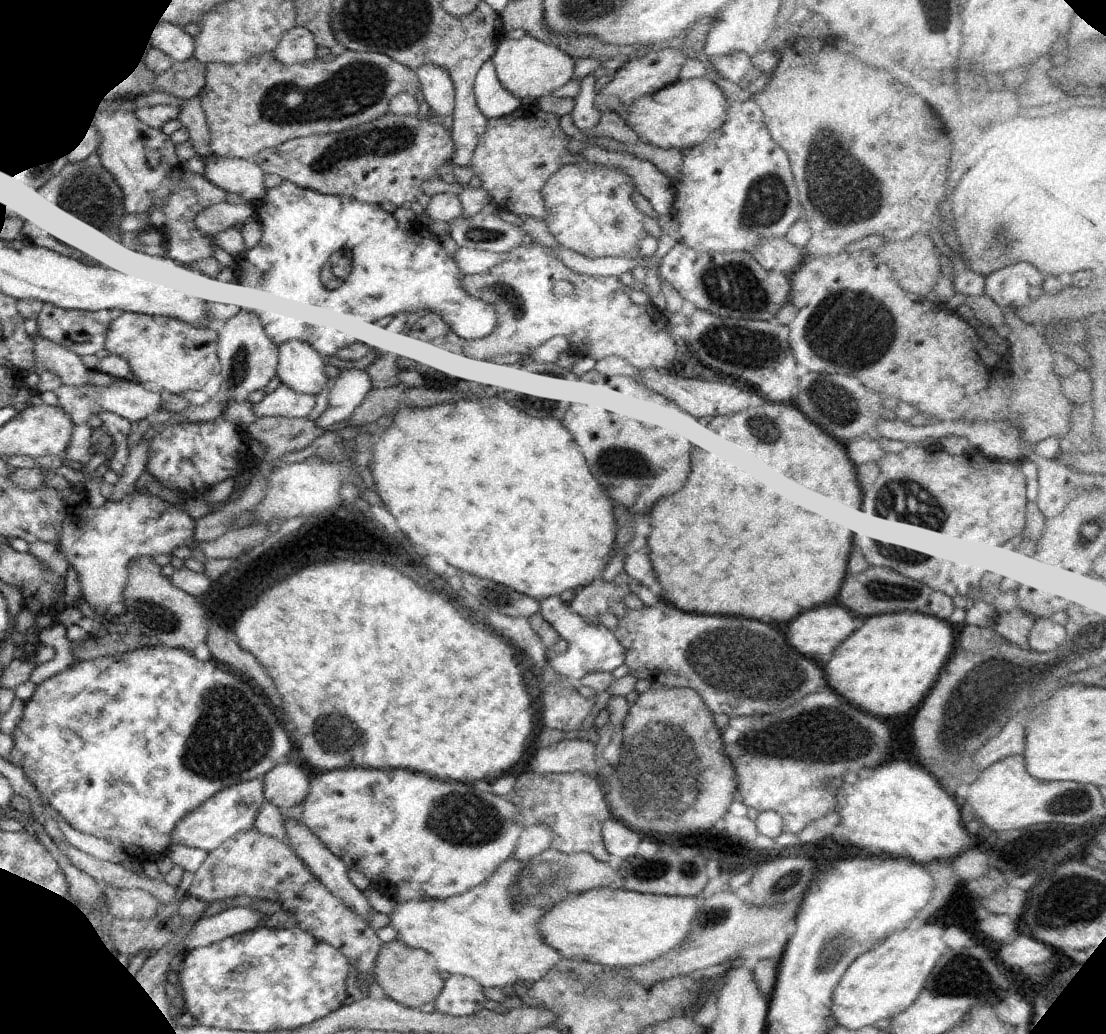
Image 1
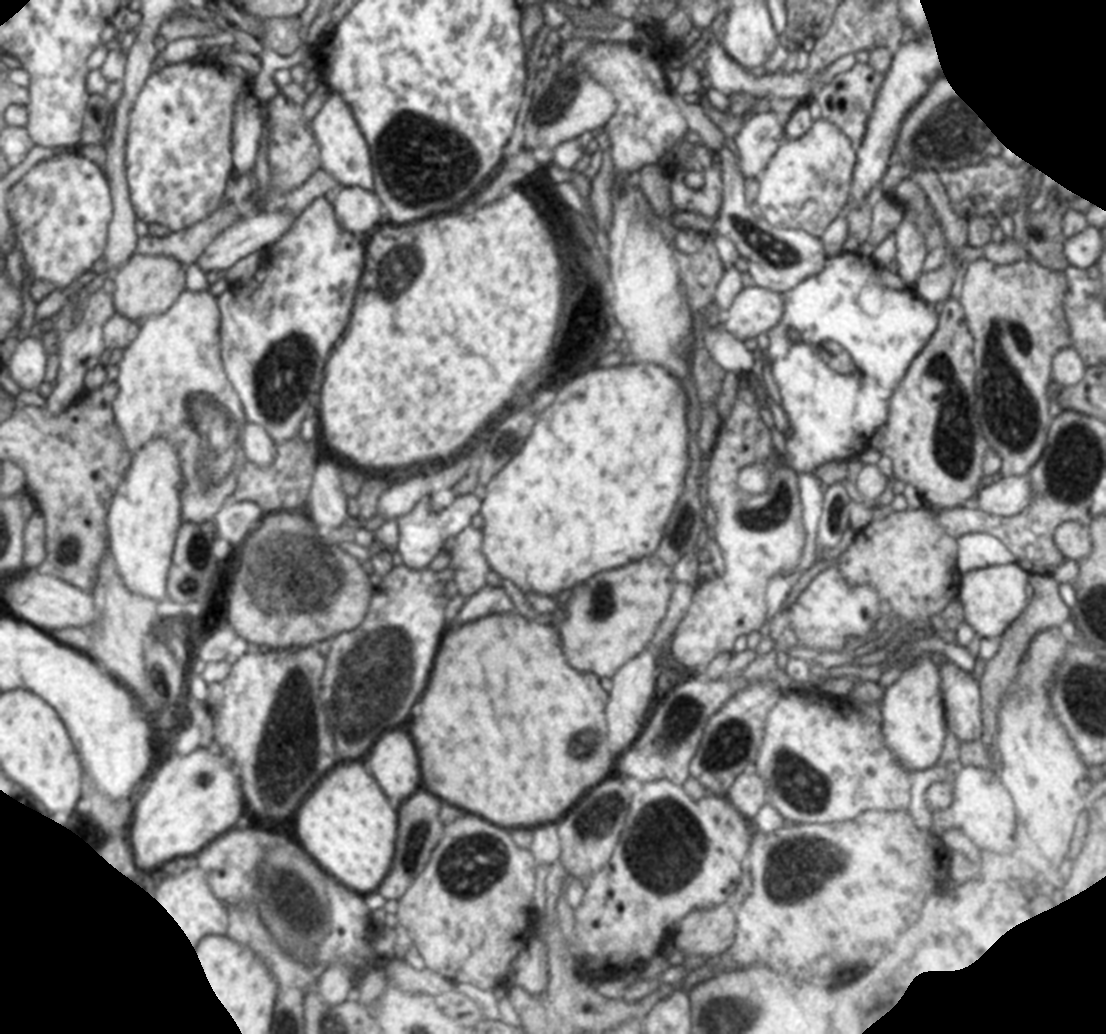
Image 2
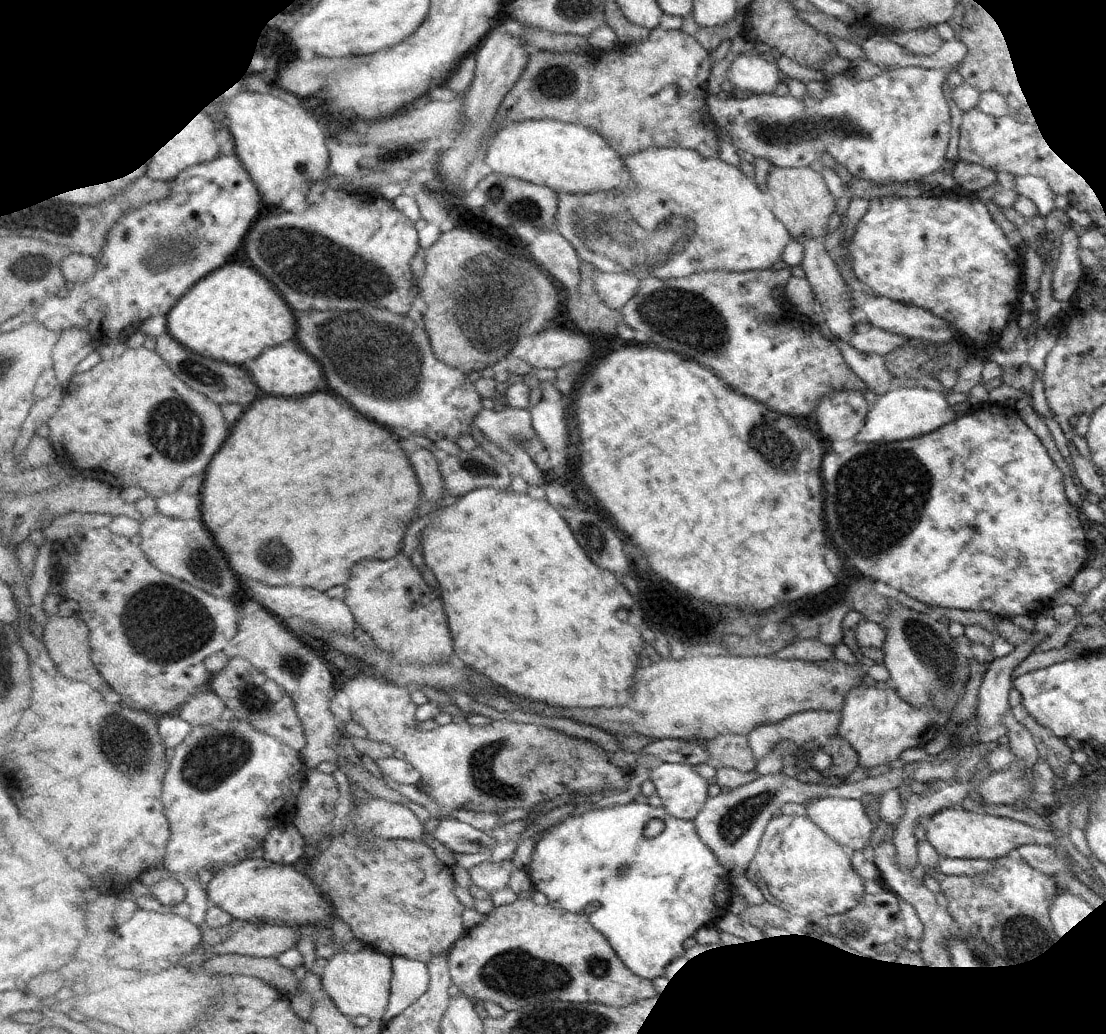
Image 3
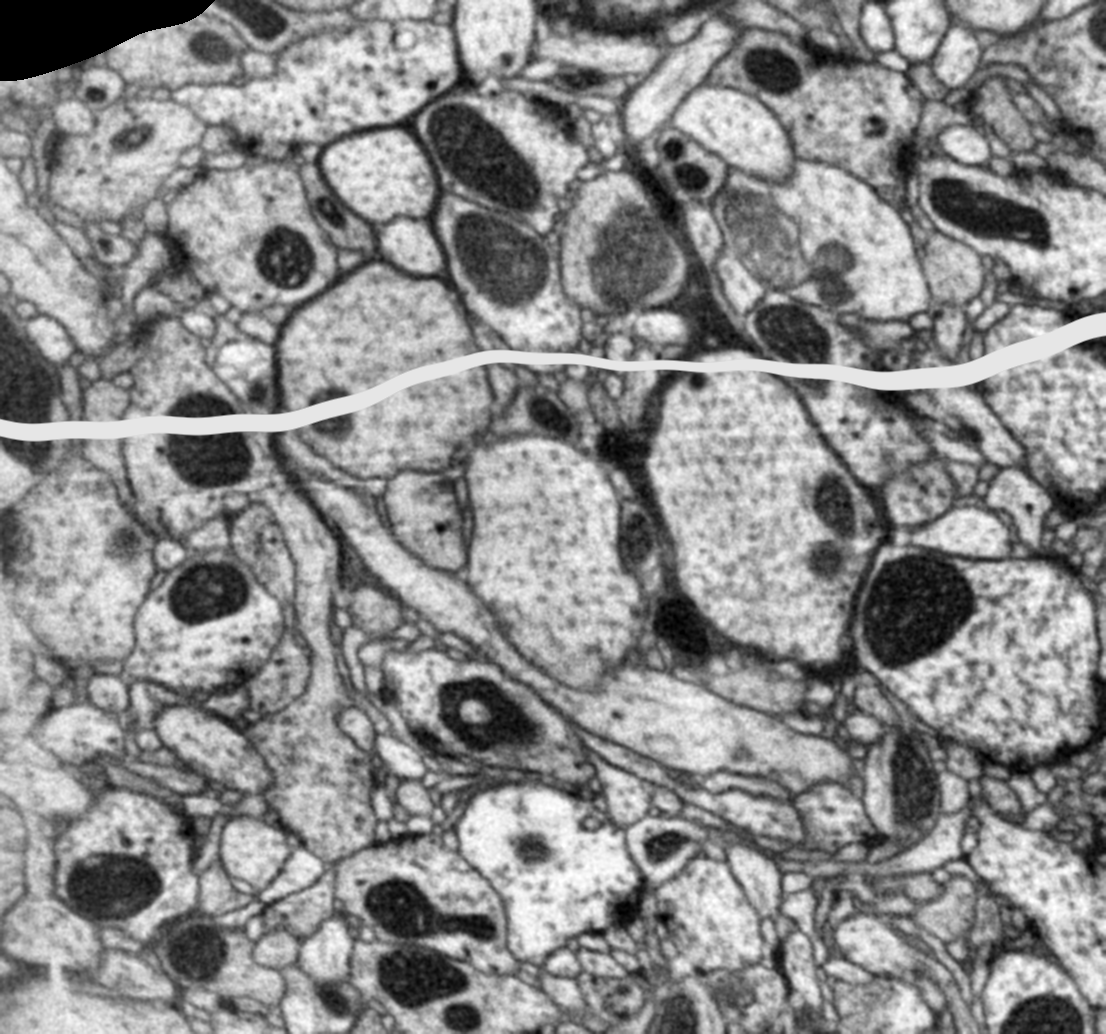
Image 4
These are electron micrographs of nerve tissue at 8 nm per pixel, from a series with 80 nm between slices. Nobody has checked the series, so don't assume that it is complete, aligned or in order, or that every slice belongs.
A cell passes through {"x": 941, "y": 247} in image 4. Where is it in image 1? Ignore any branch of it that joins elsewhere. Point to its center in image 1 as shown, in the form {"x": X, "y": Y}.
{"x": 409, "y": 975}

